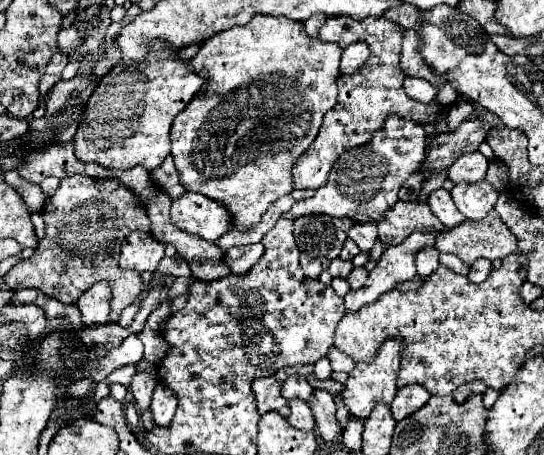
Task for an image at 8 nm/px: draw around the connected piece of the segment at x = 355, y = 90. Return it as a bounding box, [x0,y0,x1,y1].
[293,16,443,188]

